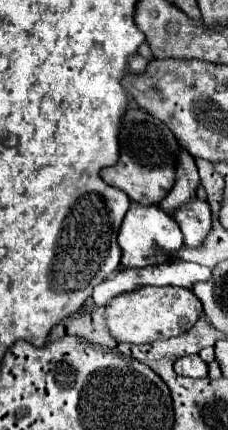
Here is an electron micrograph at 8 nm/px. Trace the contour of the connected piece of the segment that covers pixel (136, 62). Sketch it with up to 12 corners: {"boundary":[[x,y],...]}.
{"boundary":[[138,53],[128,61],[130,73],[142,75],[148,67]]}

